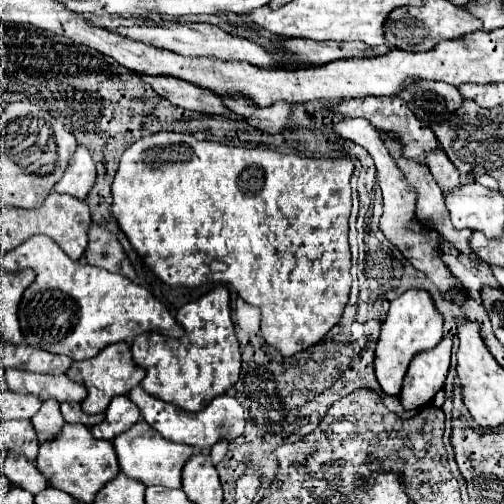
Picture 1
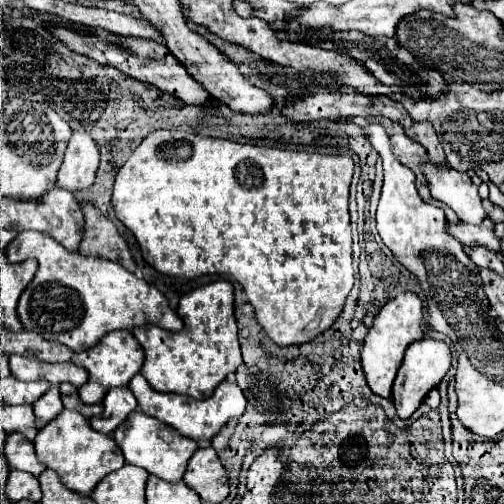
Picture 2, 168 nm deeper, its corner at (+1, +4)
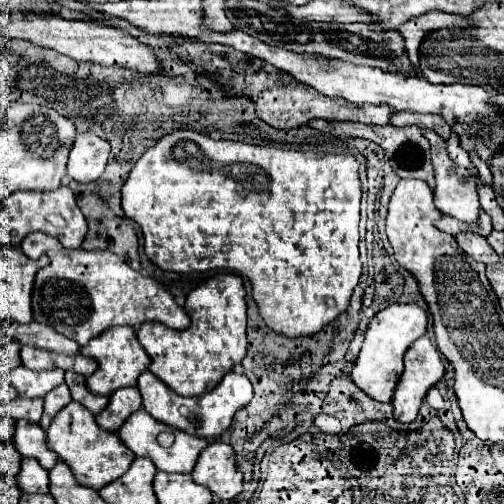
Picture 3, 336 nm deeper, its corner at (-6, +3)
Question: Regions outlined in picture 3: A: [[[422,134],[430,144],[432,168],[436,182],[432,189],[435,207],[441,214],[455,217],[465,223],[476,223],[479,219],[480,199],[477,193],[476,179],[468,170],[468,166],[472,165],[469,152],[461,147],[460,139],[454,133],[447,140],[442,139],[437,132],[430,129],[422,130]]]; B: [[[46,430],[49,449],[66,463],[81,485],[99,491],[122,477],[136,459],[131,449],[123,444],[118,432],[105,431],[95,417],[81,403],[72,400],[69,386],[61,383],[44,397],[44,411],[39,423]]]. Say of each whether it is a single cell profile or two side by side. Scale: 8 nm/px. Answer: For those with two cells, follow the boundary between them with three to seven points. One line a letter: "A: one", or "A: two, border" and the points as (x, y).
A: two, border (446, 140), (445, 148), (448, 155), (456, 163), (467, 168)
B: two, border (72, 400), (51, 420), (47, 430)

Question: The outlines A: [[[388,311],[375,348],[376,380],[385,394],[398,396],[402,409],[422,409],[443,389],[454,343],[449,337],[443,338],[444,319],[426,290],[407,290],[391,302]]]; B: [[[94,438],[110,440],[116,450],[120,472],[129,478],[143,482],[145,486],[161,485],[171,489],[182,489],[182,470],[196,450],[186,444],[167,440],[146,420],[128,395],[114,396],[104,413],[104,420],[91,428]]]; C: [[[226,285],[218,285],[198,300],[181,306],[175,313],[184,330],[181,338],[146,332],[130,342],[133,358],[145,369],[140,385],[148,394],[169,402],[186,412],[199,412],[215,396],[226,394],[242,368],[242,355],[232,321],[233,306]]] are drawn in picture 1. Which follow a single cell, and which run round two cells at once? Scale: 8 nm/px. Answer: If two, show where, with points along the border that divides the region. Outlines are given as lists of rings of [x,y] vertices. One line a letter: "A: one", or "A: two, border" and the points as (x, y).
A: two, border (442, 337), (434, 346), (419, 351), (410, 360), (398, 395)
B: two, border (141, 419), (126, 430), (111, 440)
C: one

